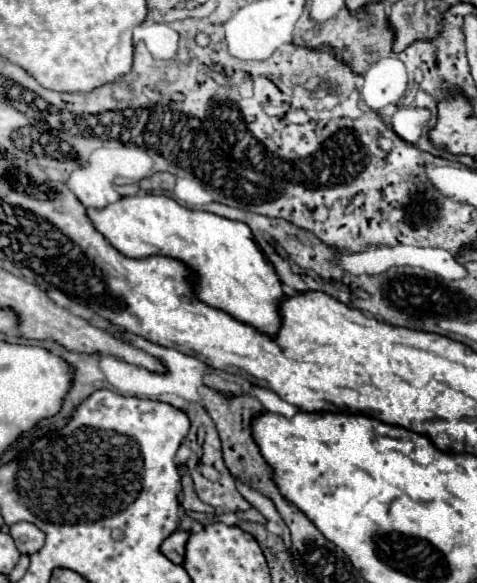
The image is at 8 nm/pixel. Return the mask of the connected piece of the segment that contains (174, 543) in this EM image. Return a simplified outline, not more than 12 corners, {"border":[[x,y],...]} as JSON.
{"border":[[176,530],[162,544],[162,554],[184,564],[190,532]]}

